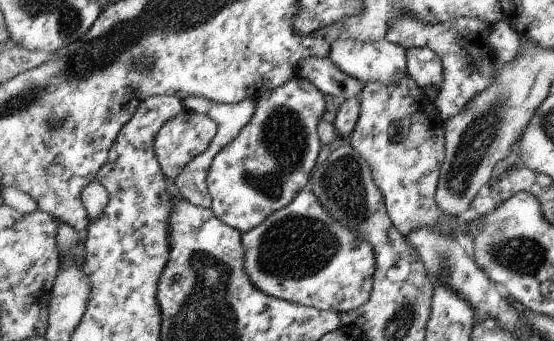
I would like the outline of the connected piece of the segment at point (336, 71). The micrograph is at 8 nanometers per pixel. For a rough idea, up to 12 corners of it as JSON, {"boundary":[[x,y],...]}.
{"boundary":[[307,58],[298,76],[324,96],[359,97],[364,84],[329,58]]}

